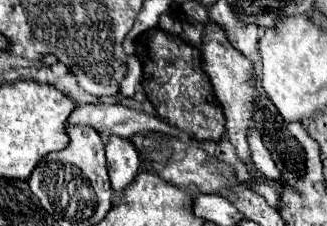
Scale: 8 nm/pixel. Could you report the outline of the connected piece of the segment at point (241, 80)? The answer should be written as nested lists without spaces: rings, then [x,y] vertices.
[[[207,23],[207,27],[205,27],[205,39],[203,39],[201,53],[203,53],[203,69],[209,75],[209,79],[213,83],[213,89],[215,89],[215,97],[223,105],[223,111],[225,111],[225,117],[227,117],[227,123],[225,123],[227,139],[235,147],[237,157],[247,165],[249,173],[253,175],[251,189],[257,195],[261,195],[269,203],[269,207],[277,209],[279,207],[279,197],[281,197],[279,189],[275,185],[271,185],[269,179],[265,179],[259,169],[253,167],[253,161],[249,157],[247,131],[253,127],[253,113],[255,113],[255,107],[257,107],[257,87],[253,83],[253,79],[255,79],[255,63],[249,57],[245,57],[243,53],[239,53],[229,43],[225,31],[215,23]]]

